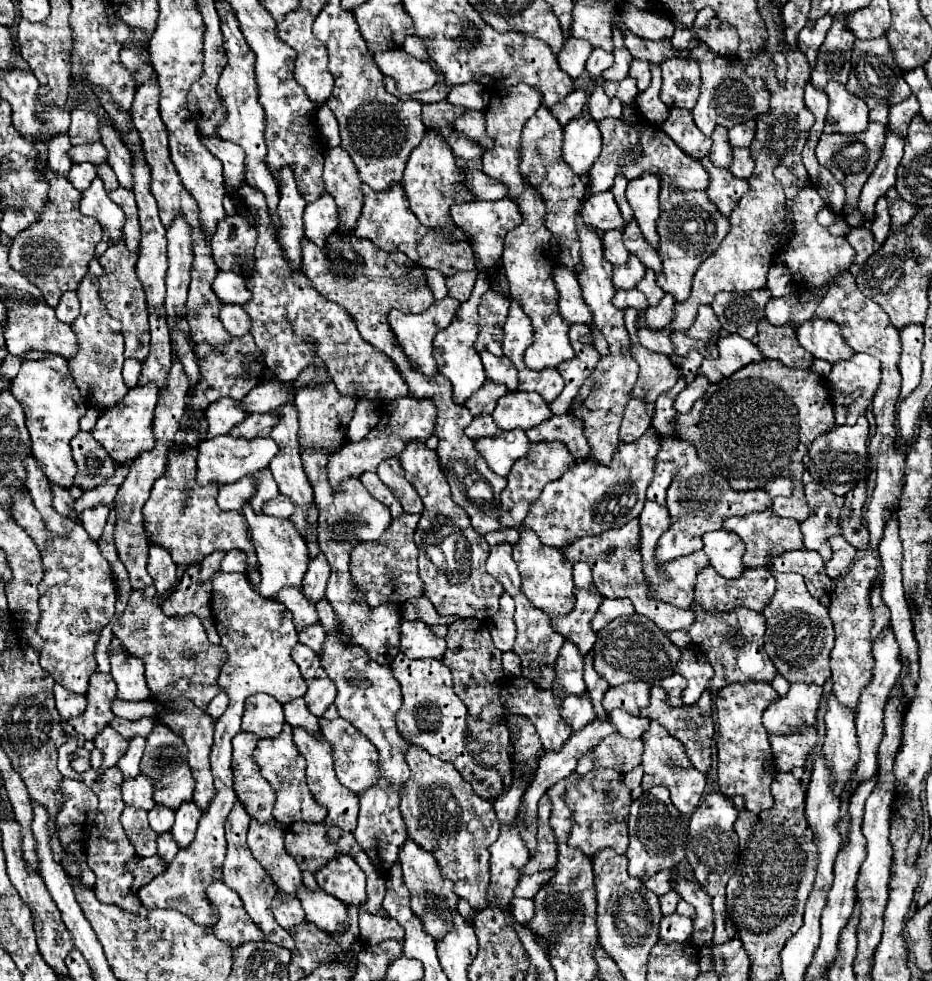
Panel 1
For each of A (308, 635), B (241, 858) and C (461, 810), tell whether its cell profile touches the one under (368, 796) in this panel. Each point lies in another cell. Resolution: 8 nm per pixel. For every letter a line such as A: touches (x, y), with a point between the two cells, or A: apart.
A: touches (322, 643)
B: apart
C: touches (403, 788)

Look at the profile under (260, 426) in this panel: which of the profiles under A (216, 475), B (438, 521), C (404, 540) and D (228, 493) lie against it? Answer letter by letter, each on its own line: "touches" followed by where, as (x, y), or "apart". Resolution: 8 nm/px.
A: touches (247, 438)
B: apart
C: apart
D: apart

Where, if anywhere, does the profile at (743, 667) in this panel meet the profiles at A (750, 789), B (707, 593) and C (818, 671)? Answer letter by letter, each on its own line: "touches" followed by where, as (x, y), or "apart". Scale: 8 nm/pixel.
A: touches (742, 681)
B: touches (727, 612)
C: touches (764, 645)

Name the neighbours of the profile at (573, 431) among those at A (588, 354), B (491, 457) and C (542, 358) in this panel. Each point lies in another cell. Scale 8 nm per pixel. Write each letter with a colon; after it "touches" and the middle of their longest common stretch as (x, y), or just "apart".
A: touches (562, 413)
B: touches (527, 436)
C: apart

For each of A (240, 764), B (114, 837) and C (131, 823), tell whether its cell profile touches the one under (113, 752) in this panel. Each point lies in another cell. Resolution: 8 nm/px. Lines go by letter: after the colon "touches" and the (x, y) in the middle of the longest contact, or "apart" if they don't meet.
A: apart
B: touches (108, 768)
C: apart

